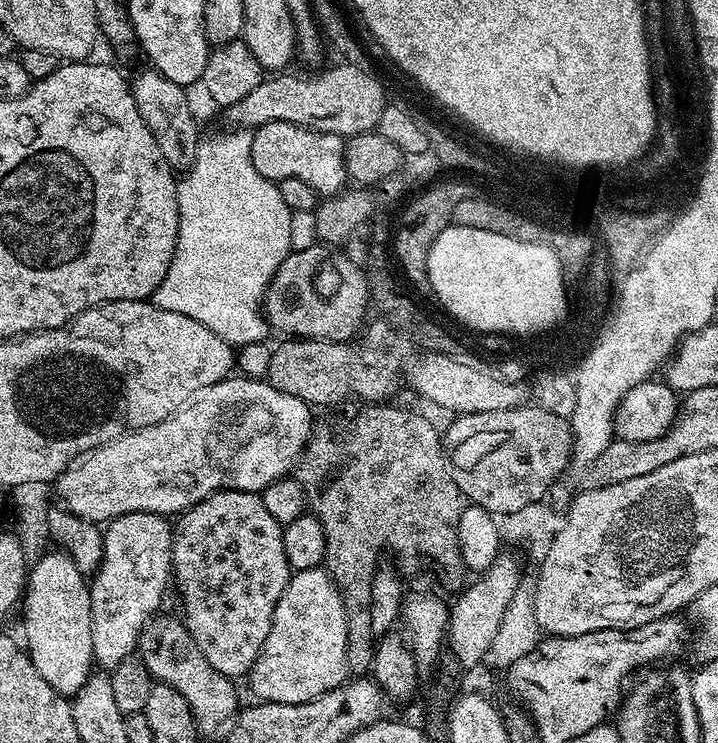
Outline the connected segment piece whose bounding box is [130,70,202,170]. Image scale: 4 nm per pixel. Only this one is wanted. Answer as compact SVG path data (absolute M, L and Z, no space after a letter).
M147 71L138 73L136 77L133 75L130 80L138 114L142 114L142 122L150 126L150 134L154 134L154 142L158 142L158 150L162 150L162 158L166 158L169 166L173 170L187 170L194 162L202 136L196 133L196 116L184 93L187 92L185 85L170 82L170 78L161 72Z

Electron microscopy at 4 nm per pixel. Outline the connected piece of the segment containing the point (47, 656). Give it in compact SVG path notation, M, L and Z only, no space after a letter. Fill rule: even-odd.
M48 550L40 559L31 565L27 576L27 587L22 597L22 609L24 608L24 636L28 639L26 643L26 651L28 657L32 660L32 664L38 670L38 674L42 674L42 678L46 678L46 682L50 682L50 686L54 686L56 692L60 692L63 696L73 697L76 692L82 690L84 683L88 681L89 676L94 672L94 661L92 659L92 639L90 638L90 584L86 579L85 573L78 570L78 566L68 557L67 552L63 550Z

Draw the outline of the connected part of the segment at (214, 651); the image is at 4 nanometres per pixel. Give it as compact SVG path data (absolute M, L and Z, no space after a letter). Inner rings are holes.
M242 490L212 492L193 508L179 513L177 520L180 521L175 521L172 530L172 574L174 588L180 591L184 603L184 625L214 670L229 678L247 677L253 662L260 657L266 634L270 634L278 598L282 598L282 590L286 590L288 579L294 574L282 547L284 525L266 511L266 502L262 502L259 492Z

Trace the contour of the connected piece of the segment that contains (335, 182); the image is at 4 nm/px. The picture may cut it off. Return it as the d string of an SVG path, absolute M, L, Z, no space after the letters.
M266 122L252 132L250 158L254 170L267 180L281 181L286 174L312 187L321 197L335 196L343 192L349 183L344 161L344 140L329 132L315 132L299 128L290 122Z

